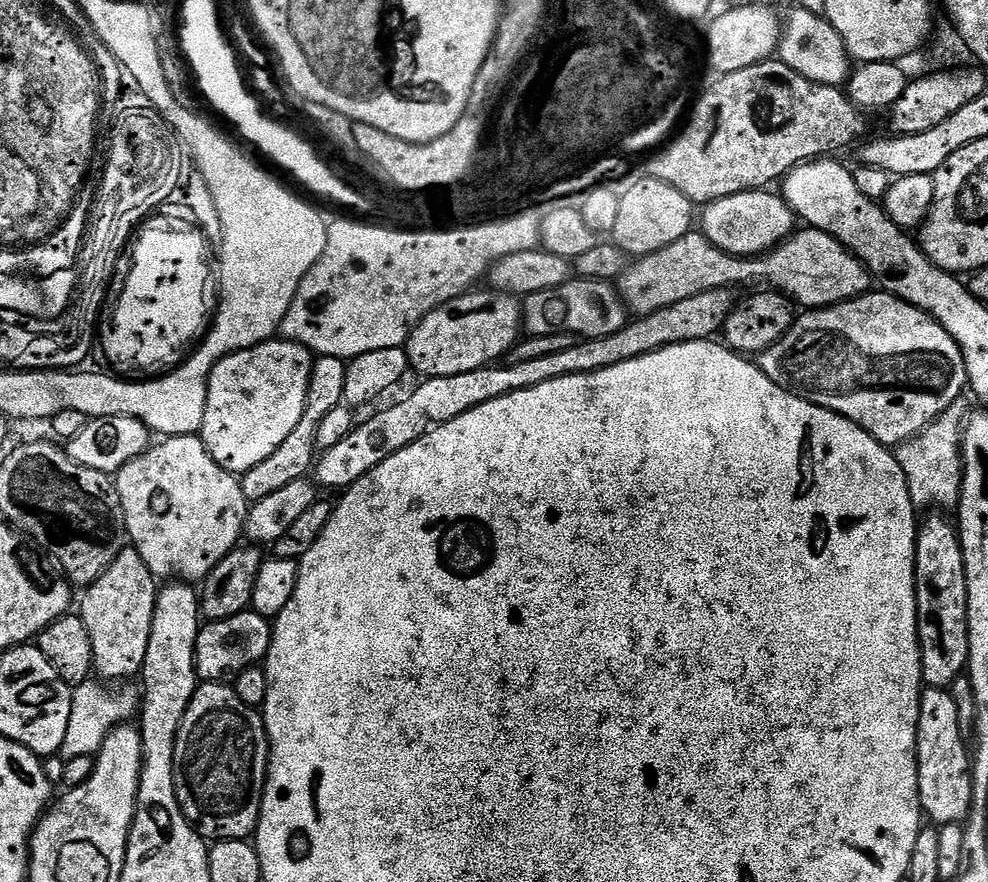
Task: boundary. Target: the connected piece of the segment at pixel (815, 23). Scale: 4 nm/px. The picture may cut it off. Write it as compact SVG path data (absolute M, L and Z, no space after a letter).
M792 10L788 20L783 21L780 34L778 59L790 66L802 78L815 84L825 84L831 88L847 85L850 75L848 47L842 42L838 30L823 15L803 10Z

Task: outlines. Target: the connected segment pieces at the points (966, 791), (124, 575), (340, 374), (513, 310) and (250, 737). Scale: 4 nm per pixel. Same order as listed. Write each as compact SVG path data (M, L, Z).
M925 687L920 693L920 717L916 723L916 769L920 807L933 825L967 821L972 810L972 760L964 740L966 733L960 728L958 706L954 706L951 691Z
M126 546L104 573L83 589L84 597L78 600L78 615L90 634L92 662L97 677L105 676L100 678L108 681L128 680L131 676L141 675L146 646L150 646L150 626L154 622L157 591L157 577L153 576L136 548L131 546Z
M316 356L312 361L312 373L310 374L310 386L306 394L306 410L302 414L302 422L294 426L294 434L266 458L266 462L258 462L254 470L243 473L240 485L246 494L249 502L255 502L275 494L278 490L283 490L285 486L290 486L290 482L298 482L305 479L313 471L314 461L318 456L316 438L318 436L318 426L322 426L322 418L330 414L344 399L346 390L346 370L347 363L333 356Z
M469 290L462 296L456 296L441 308L435 308L426 314L408 337L406 351L408 362L413 373L421 372L421 377L449 376L450 374L466 374L466 370L478 370L503 361L508 353L516 347L522 336L522 304L517 297L495 290L476 292Z
M204 682L197 687L176 735L174 786L180 811L205 841L248 840L255 833L269 751L263 715L246 706L235 687L224 682Z

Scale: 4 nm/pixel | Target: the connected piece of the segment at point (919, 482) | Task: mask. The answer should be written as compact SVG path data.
M963 399L955 400L935 422L895 449L895 458L906 474L910 498L917 509L952 510L959 505L964 477L964 459L960 447L964 441L966 417L970 412L964 403Z

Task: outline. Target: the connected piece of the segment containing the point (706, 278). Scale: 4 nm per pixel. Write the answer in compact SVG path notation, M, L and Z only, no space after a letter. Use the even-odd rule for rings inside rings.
M807 226L793 231L788 239L776 245L770 252L758 256L732 256L729 252L718 250L704 237L703 231L687 232L678 242L670 242L670 246L662 246L662 250L641 256L635 262L629 263L628 269L621 274L618 281L620 297L628 305L628 311L633 317L649 316L666 306L674 306L674 302L683 302L686 298L694 298L694 294L702 294L719 288L739 289L739 284L756 284L765 280L765 285L779 290L791 298L801 309L815 310L829 308L832 304L841 304L855 296L863 296L870 288L870 273L861 261L857 260L844 245L825 232Z

